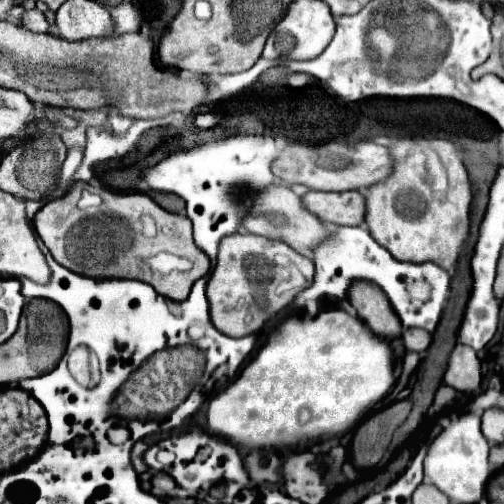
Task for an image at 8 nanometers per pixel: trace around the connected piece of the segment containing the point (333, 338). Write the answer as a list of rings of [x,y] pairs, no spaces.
[[[329,309],[329,311],[321,311],[317,317],[287,317],[285,321],[281,321],[269,335],[263,347],[259,347],[259,351],[255,353],[255,359],[249,359],[249,365],[243,367],[241,375],[237,375],[235,381],[231,381],[225,389],[221,389],[209,403],[209,411],[207,411],[207,429],[209,433],[223,437],[235,445],[243,445],[247,449],[263,449],[263,447],[291,447],[297,445],[301,441],[307,439],[319,439],[323,435],[329,437],[341,437],[343,433],[347,433],[377,401],[381,401],[389,389],[395,383],[395,351],[391,347],[391,343],[385,343],[385,339],[377,339],[377,335],[373,335],[373,331],[369,331],[365,327],[365,323],[361,323],[359,317],[349,315],[345,309]]]

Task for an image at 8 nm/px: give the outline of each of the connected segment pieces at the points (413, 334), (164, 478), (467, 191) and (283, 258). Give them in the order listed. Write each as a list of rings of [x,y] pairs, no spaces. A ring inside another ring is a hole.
[[[405,329],[403,343],[405,343],[407,351],[423,353],[431,343],[431,335],[429,335],[429,331],[421,331],[421,329]]]
[[[155,473],[153,475],[153,479],[151,479],[151,485],[153,485],[153,493],[155,495],[169,495],[169,491],[175,487],[175,481],[173,481],[173,477],[169,477],[167,473]]]
[[[401,137],[389,145],[389,155],[393,155],[393,175],[363,191],[369,233],[395,259],[433,261],[453,275],[469,231],[471,205],[471,185],[457,147],[447,139]]]
[[[233,233],[233,235],[221,239],[217,263],[215,263],[215,269],[207,283],[211,321],[221,333],[225,333],[229,337],[243,337],[243,335],[255,333],[263,327],[263,323],[267,319],[271,319],[275,313],[279,313],[283,307],[287,307],[295,299],[297,291],[303,291],[305,287],[309,287],[311,281],[313,281],[313,261],[309,257],[299,255],[283,241],[271,241],[267,237],[259,237],[259,235],[251,235],[251,233]]]

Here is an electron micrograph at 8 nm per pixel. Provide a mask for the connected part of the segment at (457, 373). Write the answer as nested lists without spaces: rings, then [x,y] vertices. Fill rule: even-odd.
[[[457,343],[449,355],[443,383],[457,391],[473,393],[481,387],[481,381],[483,381],[481,361],[479,361],[477,353],[471,347]]]

